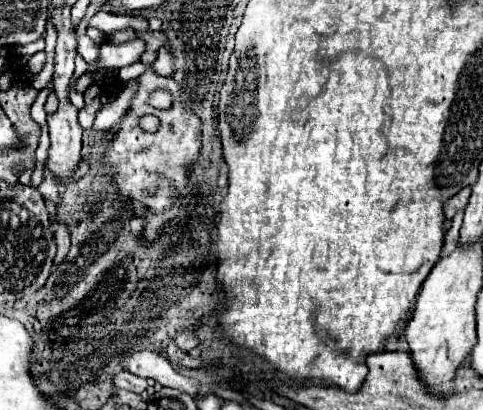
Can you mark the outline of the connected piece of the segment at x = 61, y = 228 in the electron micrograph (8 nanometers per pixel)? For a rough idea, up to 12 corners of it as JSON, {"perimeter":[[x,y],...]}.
{"perimeter":[[57,221],[55,241],[57,241],[57,257],[61,259],[69,251],[69,225]]}

